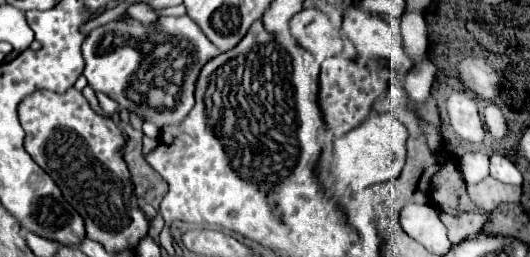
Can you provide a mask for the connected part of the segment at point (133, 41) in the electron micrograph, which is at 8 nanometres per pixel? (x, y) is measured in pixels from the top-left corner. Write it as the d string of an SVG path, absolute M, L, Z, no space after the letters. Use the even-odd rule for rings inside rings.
M166 16L166 18L160 18L160 22L150 24L150 26L142 24L138 20L132 20L132 18L130 20L114 20L104 26L94 28L86 36L86 40L82 44L82 56L86 62L82 74L86 76L88 84L96 92L104 92L120 108L124 108L132 114L136 112L146 122L152 122L158 128L166 128L166 126L178 126L188 116L188 112L194 106L194 88L196 88L198 72L202 70L206 60L212 60L216 54L218 54L218 48L204 36L204 32L198 28L198 24L194 20L190 20L188 16ZM176 54L184 54L184 72L182 72L182 68L178 70L172 60Z

